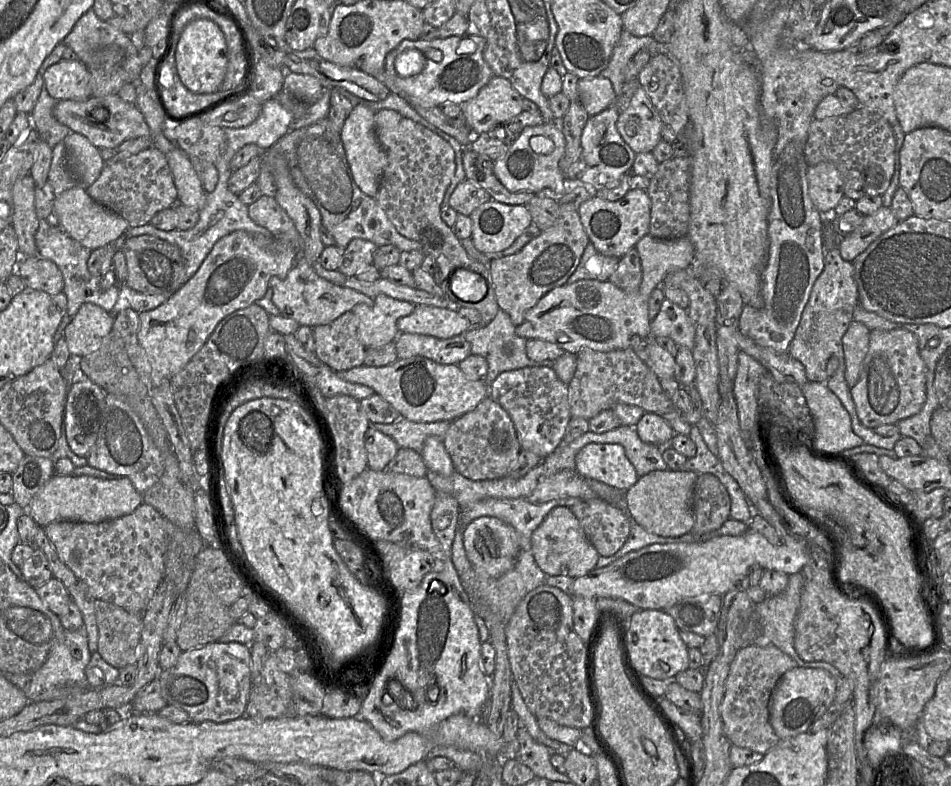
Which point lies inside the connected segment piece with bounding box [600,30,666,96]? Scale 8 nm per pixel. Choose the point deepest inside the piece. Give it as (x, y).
(628, 45)

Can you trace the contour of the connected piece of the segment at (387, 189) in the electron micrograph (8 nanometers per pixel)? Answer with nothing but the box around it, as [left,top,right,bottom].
[374,110,500,326]

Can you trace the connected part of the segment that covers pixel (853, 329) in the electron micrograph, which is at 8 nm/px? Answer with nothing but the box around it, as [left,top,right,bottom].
[842,320,870,388]

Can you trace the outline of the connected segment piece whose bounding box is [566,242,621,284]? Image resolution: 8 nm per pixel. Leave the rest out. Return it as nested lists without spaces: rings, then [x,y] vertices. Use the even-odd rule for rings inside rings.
[[[589,242],[582,255],[581,261],[566,284],[572,284],[579,280],[593,279],[608,281],[616,270],[621,258],[606,256],[596,250]]]

